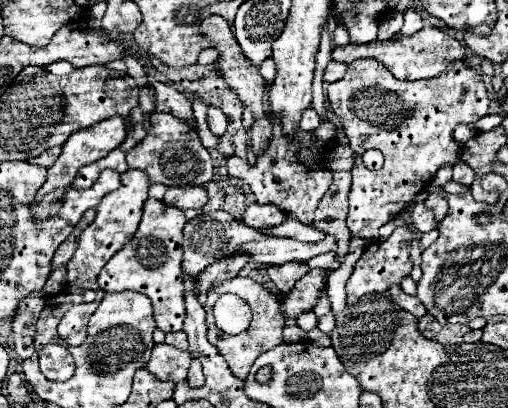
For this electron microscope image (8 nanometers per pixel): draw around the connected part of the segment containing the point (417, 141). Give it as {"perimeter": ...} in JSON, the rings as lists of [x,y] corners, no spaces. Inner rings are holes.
{"perimeter":[[[354,60],[346,76],[334,84],[328,84],[328,102],[334,114],[340,118],[348,146],[354,152],[354,166],[352,166],[352,190],[350,190],[350,214],[348,214],[348,228],[352,234],[362,236],[364,240],[376,240],[378,230],[382,224],[392,220],[406,204],[414,200],[418,192],[422,192],[436,170],[444,164],[456,164],[460,146],[454,142],[454,128],[458,124],[470,124],[480,120],[488,114],[488,94],[482,82],[482,74],[468,64],[450,64],[440,76],[428,80],[414,80],[402,82],[396,80],[378,60]],[[378,148],[384,154],[384,166],[378,172],[366,170],[362,164],[362,152]]]}

